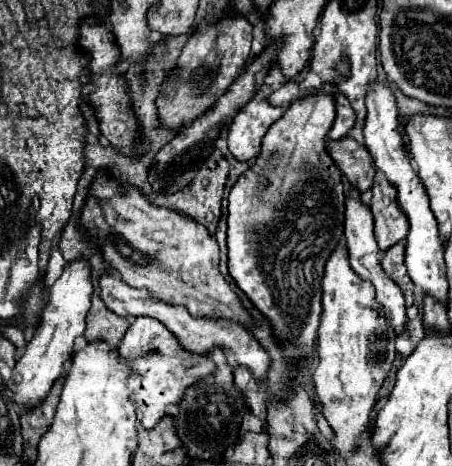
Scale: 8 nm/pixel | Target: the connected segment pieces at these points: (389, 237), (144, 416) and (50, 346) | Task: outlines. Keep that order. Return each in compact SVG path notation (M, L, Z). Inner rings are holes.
M390 183L372 185L370 211L374 215L374 233L378 247L384 251L408 235L408 221L398 205L398 191Z
M136 317L118 347L118 357L140 373L140 385L136 387L132 401L136 403L144 429L152 429L166 415L164 409L168 405L178 405L190 385L210 377L216 369L214 361L200 361L196 365L190 365L190 353L184 351L178 345L178 339L164 325L158 325L158 321L152 317Z
M78 257L64 265L62 275L48 287L48 301L42 311L42 319L30 343L26 345L22 357L18 359L12 379L8 387L14 391L16 401L22 407L38 405L46 393L50 391L52 383L66 373L66 363L74 353L74 341L86 329L86 313L90 309L92 297L92 265L86 257Z

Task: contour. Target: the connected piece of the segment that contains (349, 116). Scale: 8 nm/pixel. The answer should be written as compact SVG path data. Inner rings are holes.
M336 91L334 101L336 101L336 119L334 119L334 125L330 129L328 139L340 139L340 137L348 135L348 131L354 125L354 111L352 111L348 99Z

